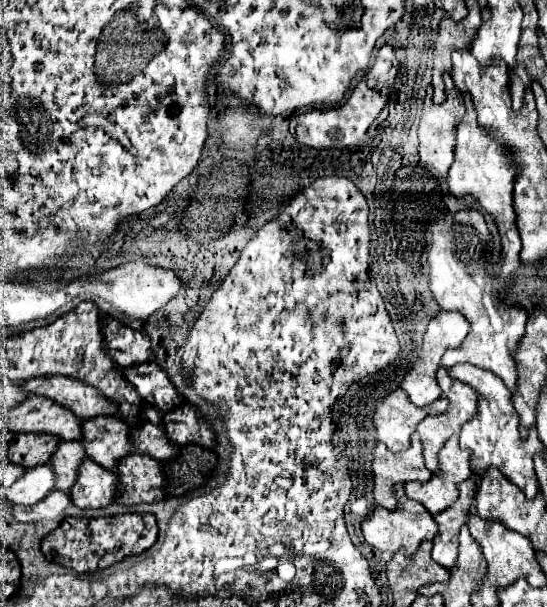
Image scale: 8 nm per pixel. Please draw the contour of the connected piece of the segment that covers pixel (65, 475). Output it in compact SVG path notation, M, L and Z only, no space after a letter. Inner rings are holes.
M61 441L57 445L57 453L53 453L53 457L49 459L49 463L53 465L55 473L57 473L57 487L61 491L69 491L77 479L77 471L81 461L85 459L85 449L81 445L81 441Z

